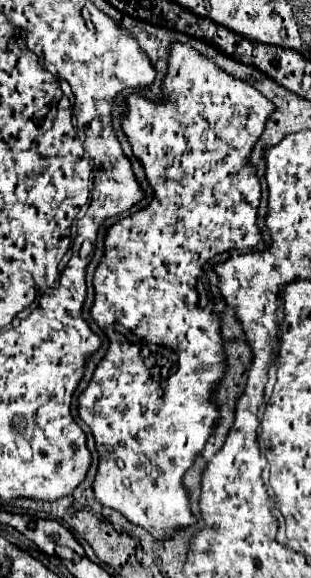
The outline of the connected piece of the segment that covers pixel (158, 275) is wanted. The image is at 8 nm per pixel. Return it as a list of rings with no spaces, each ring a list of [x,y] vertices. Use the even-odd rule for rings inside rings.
[[[173,43],[169,49],[169,71],[167,77],[163,81],[163,93],[167,97],[167,101],[163,103],[153,103],[141,95],[129,95],[127,97],[127,115],[123,121],[123,131],[133,147],[135,157],[143,163],[145,173],[147,173],[147,181],[151,183],[153,191],[155,191],[155,199],[149,203],[149,207],[133,213],[131,217],[123,217],[119,223],[111,225],[105,237],[105,255],[95,271],[95,303],[91,307],[91,317],[95,319],[95,323],[107,333],[109,337],[109,353],[107,357],[97,365],[91,383],[87,385],[87,389],[81,393],[81,401],[79,401],[79,415],[81,419],[91,427],[95,443],[97,443],[97,453],[99,453],[99,471],[93,483],[93,491],[95,491],[95,499],[101,505],[107,505],[115,511],[119,511],[121,515],[125,515],[131,523],[147,529],[153,537],[163,539],[169,533],[179,531],[179,527],[185,525],[193,525],[195,519],[191,515],[189,509],[189,495],[183,489],[183,473],[193,465],[193,459],[197,453],[203,451],[209,435],[213,433],[215,421],[219,419],[217,407],[211,403],[209,393],[215,389],[215,383],[223,377],[223,365],[225,365],[225,355],[223,355],[223,339],[219,335],[219,317],[213,315],[213,303],[209,303],[205,309],[197,307],[197,291],[195,291],[195,281],[203,271],[203,265],[207,263],[207,259],[215,257],[217,253],[229,251],[229,249],[249,249],[255,247],[261,241],[261,233],[257,227],[257,207],[259,207],[259,199],[261,199],[261,185],[259,179],[255,177],[255,169],[247,163],[247,157],[253,149],[253,143],[259,139],[259,135],[265,129],[265,121],[267,117],[275,111],[275,107],[267,101],[267,97],[263,97],[257,89],[253,89],[251,85],[247,85],[245,81],[233,79],[231,75],[227,75],[225,71],[221,71],[215,63],[211,63],[211,59],[207,59],[205,55],[199,55],[193,47],[185,45],[185,43]],[[121,331],[133,331],[137,337],[141,337],[143,345],[133,345],[131,341],[127,341],[127,335]],[[147,345],[159,345],[159,347],[169,347],[173,349],[173,353],[165,353],[165,355],[157,355],[155,351],[149,351]]]

